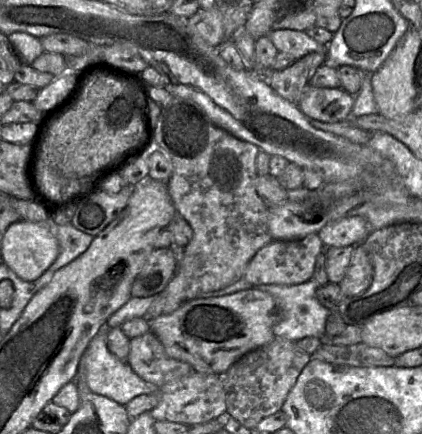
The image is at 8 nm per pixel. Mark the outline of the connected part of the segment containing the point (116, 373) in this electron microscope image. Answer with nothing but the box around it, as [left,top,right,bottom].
[79,322,156,406]

